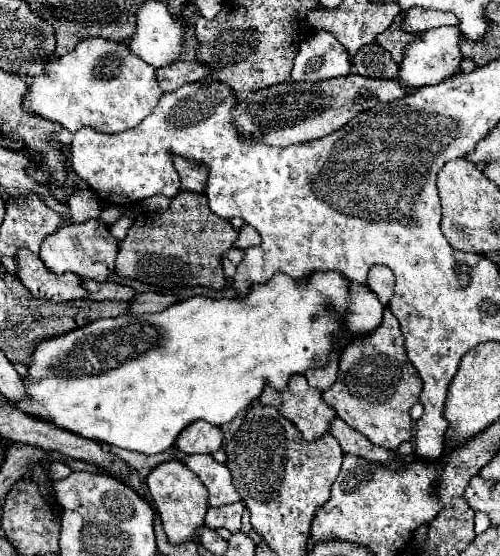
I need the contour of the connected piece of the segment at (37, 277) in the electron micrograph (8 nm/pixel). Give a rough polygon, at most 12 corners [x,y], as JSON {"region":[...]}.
{"region":[[28,249],[18,251],[18,279],[38,299],[88,297],[74,273],[56,275]]}

